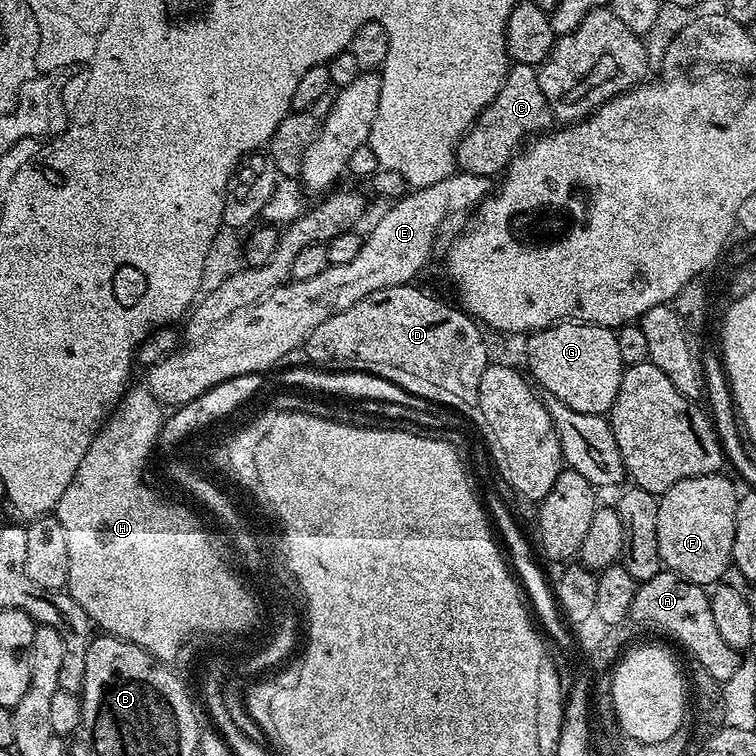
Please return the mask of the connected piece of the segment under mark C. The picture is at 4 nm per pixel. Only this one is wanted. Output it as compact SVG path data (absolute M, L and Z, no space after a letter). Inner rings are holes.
M513 63L494 102L482 110L468 133L458 142L456 167L466 174L499 177L529 138L549 131L553 124L554 117L546 102L546 94L542 94L542 86L538 86L537 69L530 64Z

